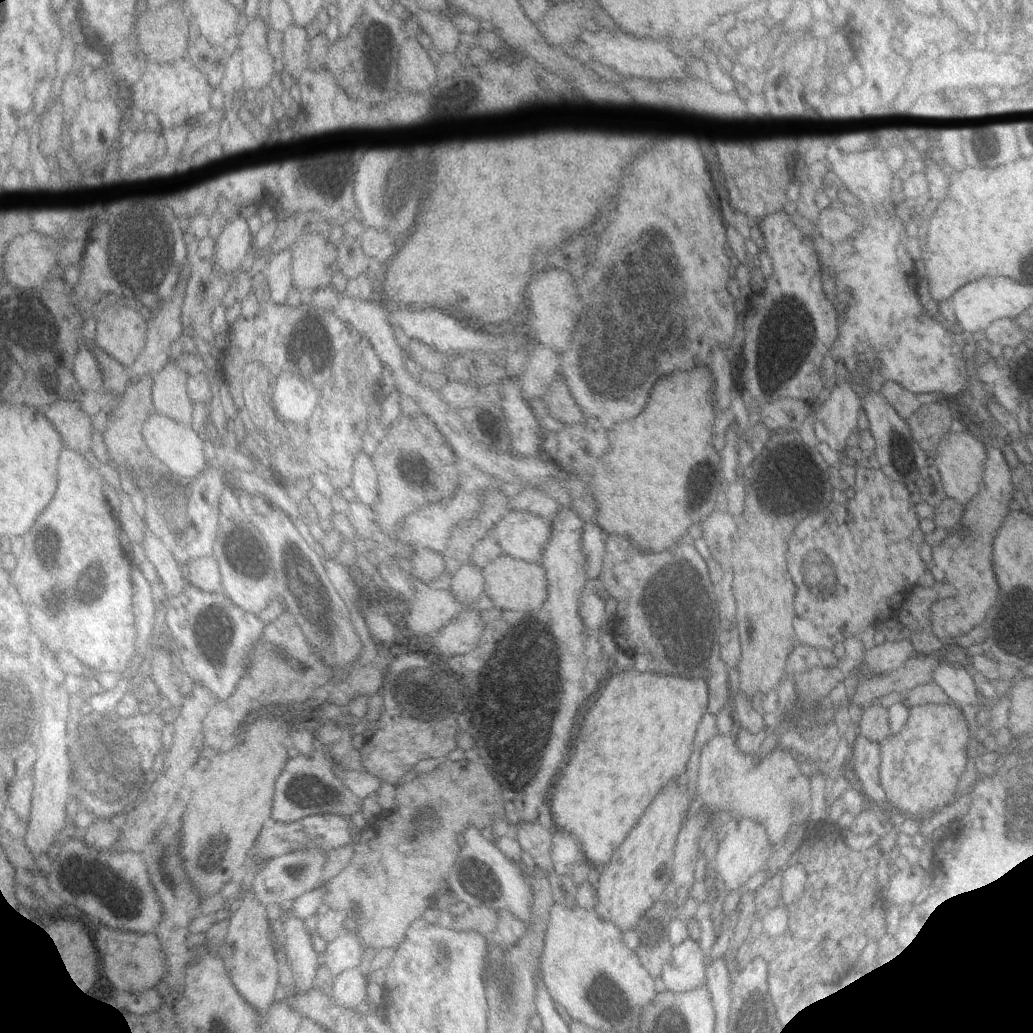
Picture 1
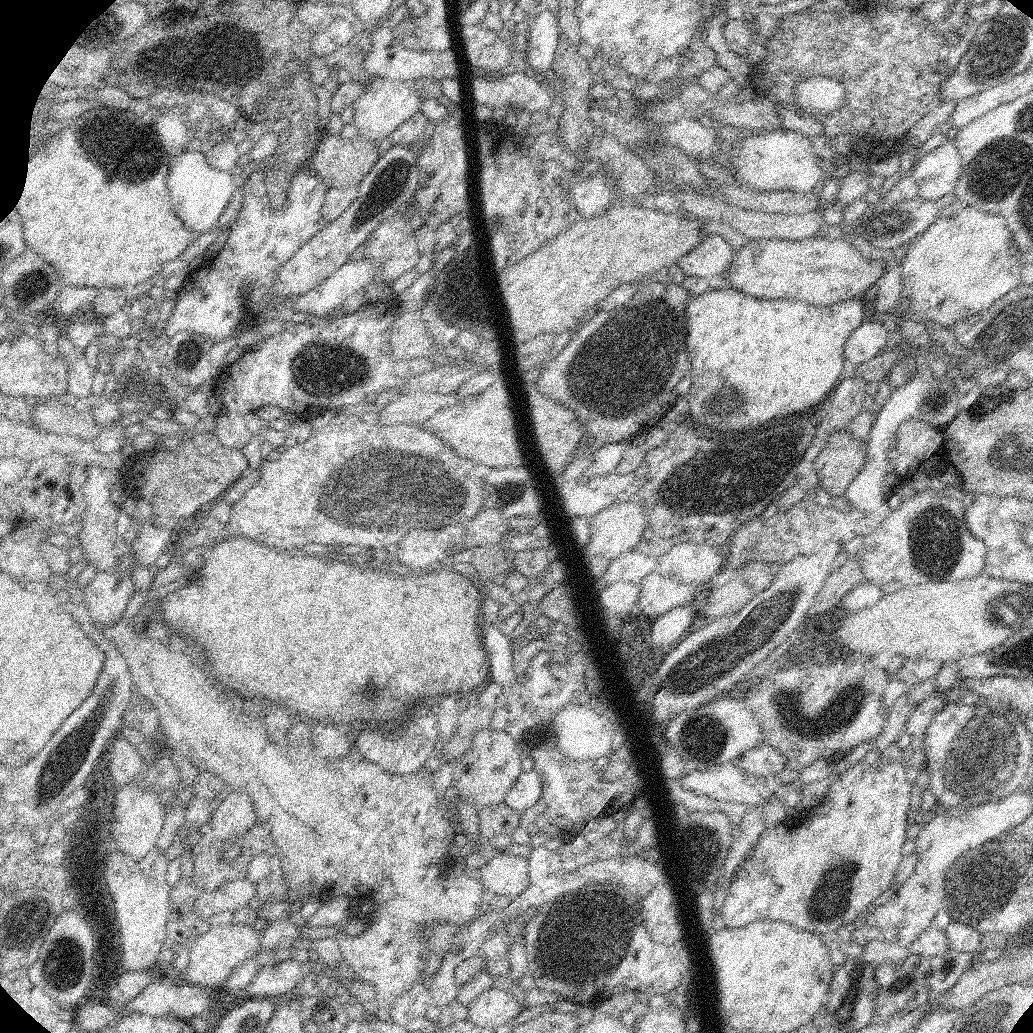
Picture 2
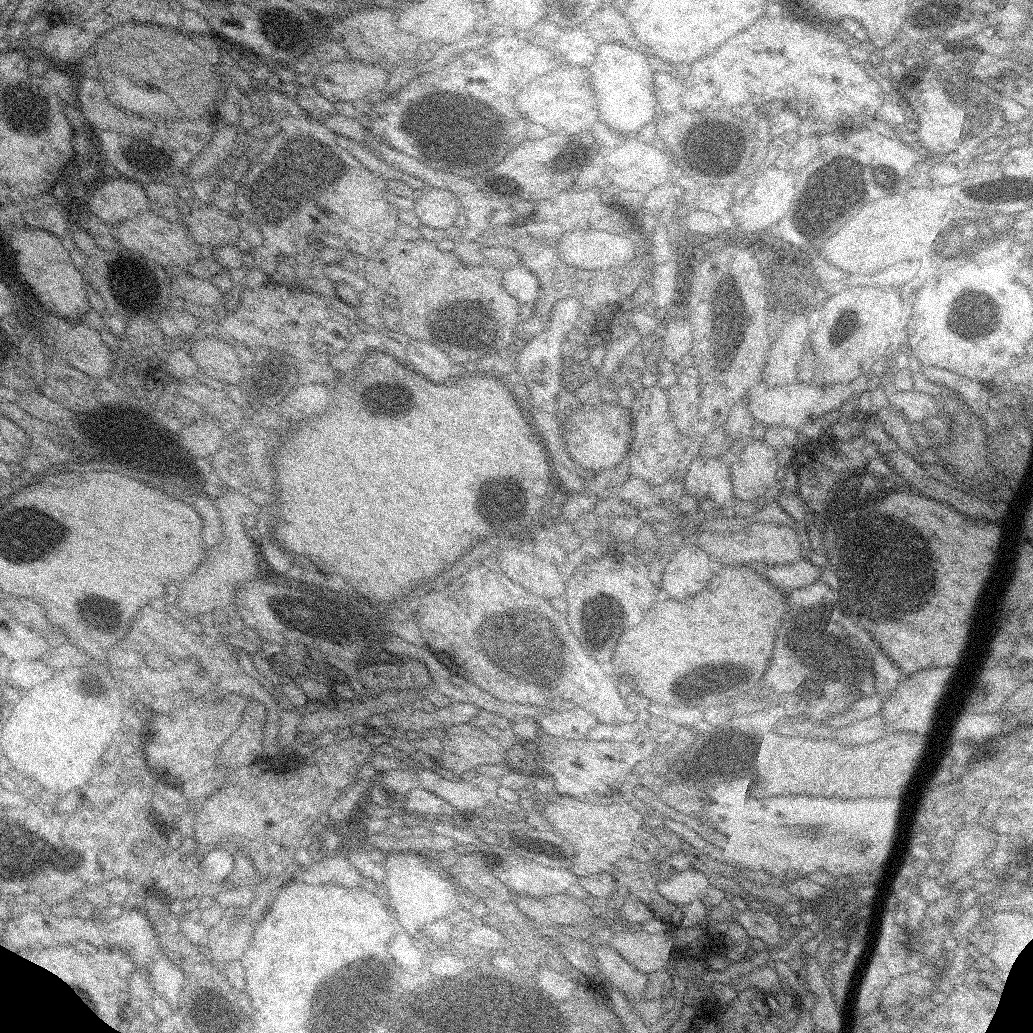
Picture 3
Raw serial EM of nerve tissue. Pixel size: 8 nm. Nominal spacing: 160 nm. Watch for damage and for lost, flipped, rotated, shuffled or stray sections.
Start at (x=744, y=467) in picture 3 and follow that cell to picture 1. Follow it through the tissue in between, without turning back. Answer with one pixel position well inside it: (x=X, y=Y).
(x=515, y=587)

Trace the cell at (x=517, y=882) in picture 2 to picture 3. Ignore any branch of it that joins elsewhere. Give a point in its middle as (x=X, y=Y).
(x=436, y=206)

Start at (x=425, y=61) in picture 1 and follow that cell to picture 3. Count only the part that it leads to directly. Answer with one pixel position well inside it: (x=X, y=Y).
(x=218, y=358)

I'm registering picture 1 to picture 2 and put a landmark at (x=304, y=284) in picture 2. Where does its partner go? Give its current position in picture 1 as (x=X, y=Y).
(x=853, y=358)

